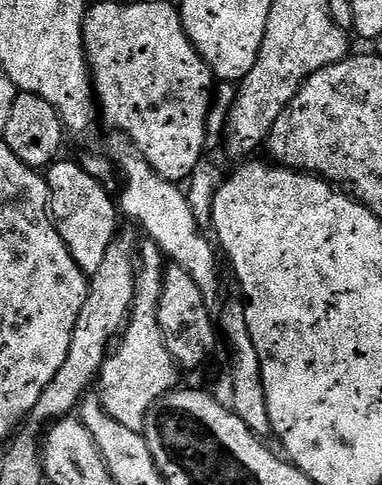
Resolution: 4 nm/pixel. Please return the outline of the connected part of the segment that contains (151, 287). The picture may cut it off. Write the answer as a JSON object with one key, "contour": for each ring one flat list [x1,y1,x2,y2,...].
{"contour":[[145,239,143,243,138,248,136,301,132,303,132,314,114,351,104,363,98,381,98,388,101,388,98,395,106,414,110,414,114,422,122,422,122,426,130,426,130,430,135,432,143,429,149,410,155,408,158,400,167,392,177,391,182,375,176,359,170,350,166,350,162,326,158,326,158,302,162,298,166,257,152,240]]}

